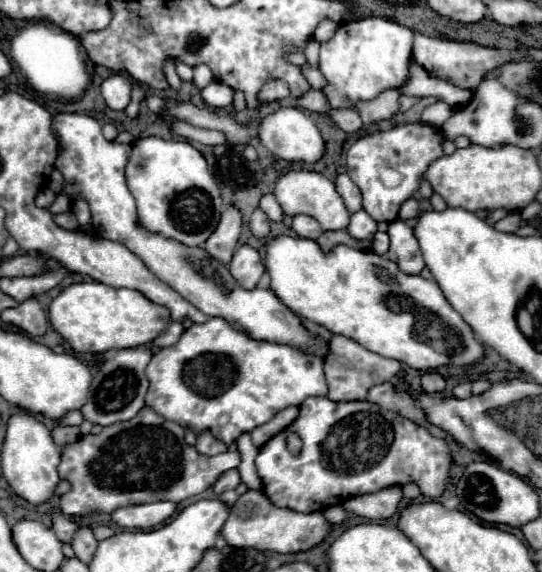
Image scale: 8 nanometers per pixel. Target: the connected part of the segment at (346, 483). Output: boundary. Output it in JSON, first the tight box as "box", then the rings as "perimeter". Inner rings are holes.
{"box":[256,397,450,513],"perimeter":[[[308,397],[300,405],[298,419],[260,447],[256,471],[264,483],[266,497],[274,505],[312,513],[338,505],[348,497],[412,481],[420,485],[426,497],[436,499],[448,483],[450,463],[444,439],[430,435],[424,427],[394,411],[386,411],[370,401],[336,403],[328,397]],[[288,433],[296,433],[302,439],[300,455],[292,455],[286,449]]]}

